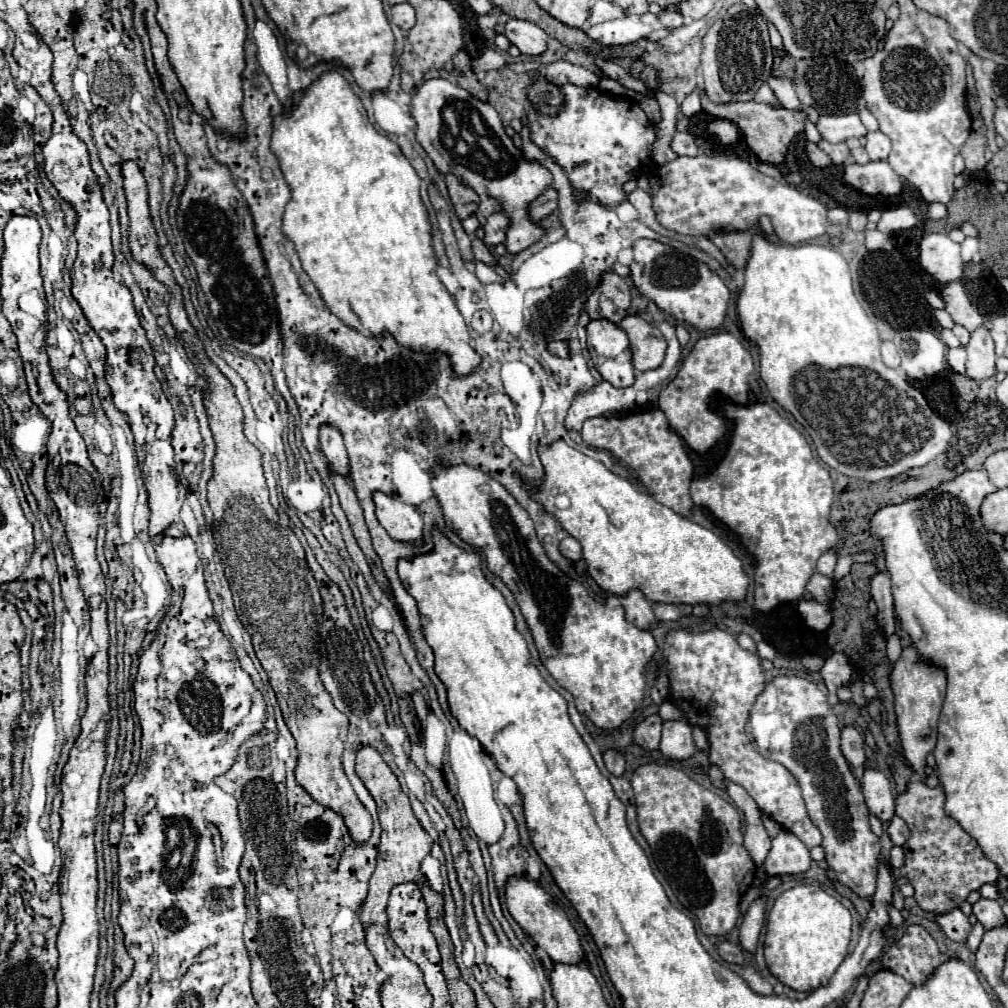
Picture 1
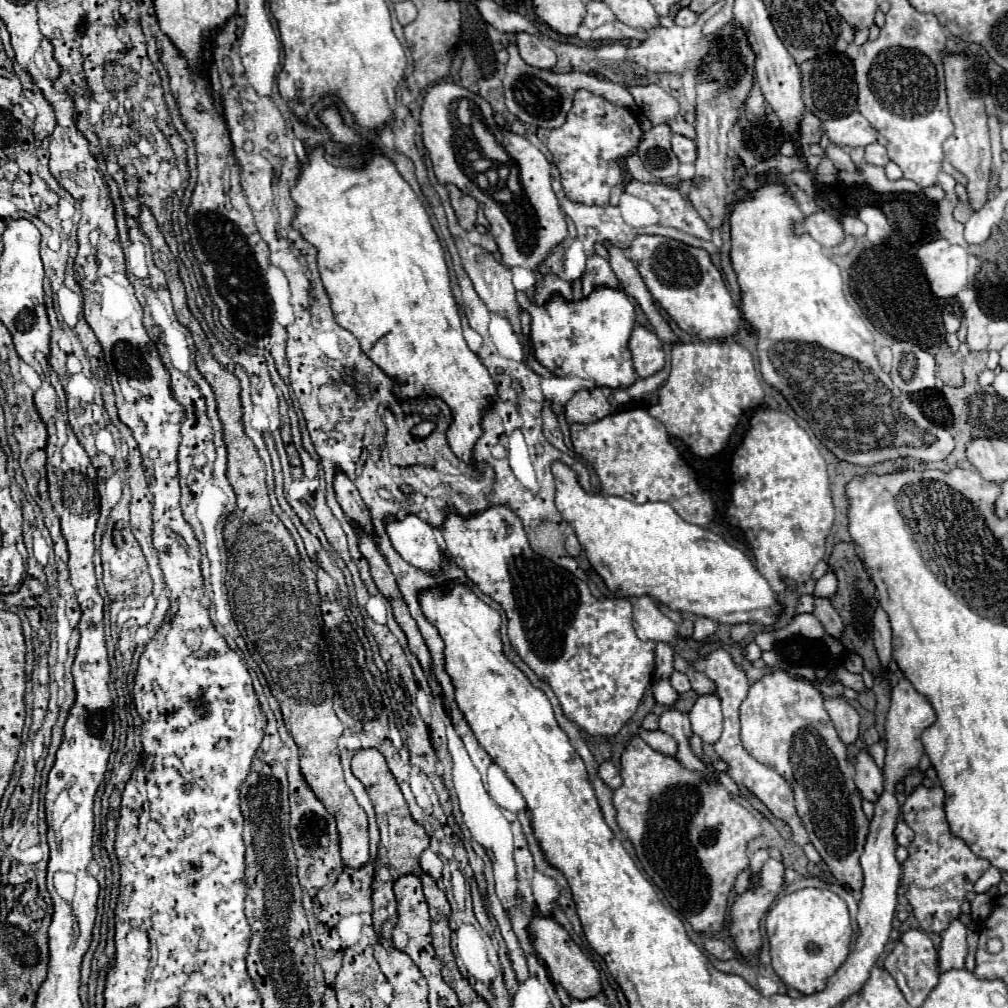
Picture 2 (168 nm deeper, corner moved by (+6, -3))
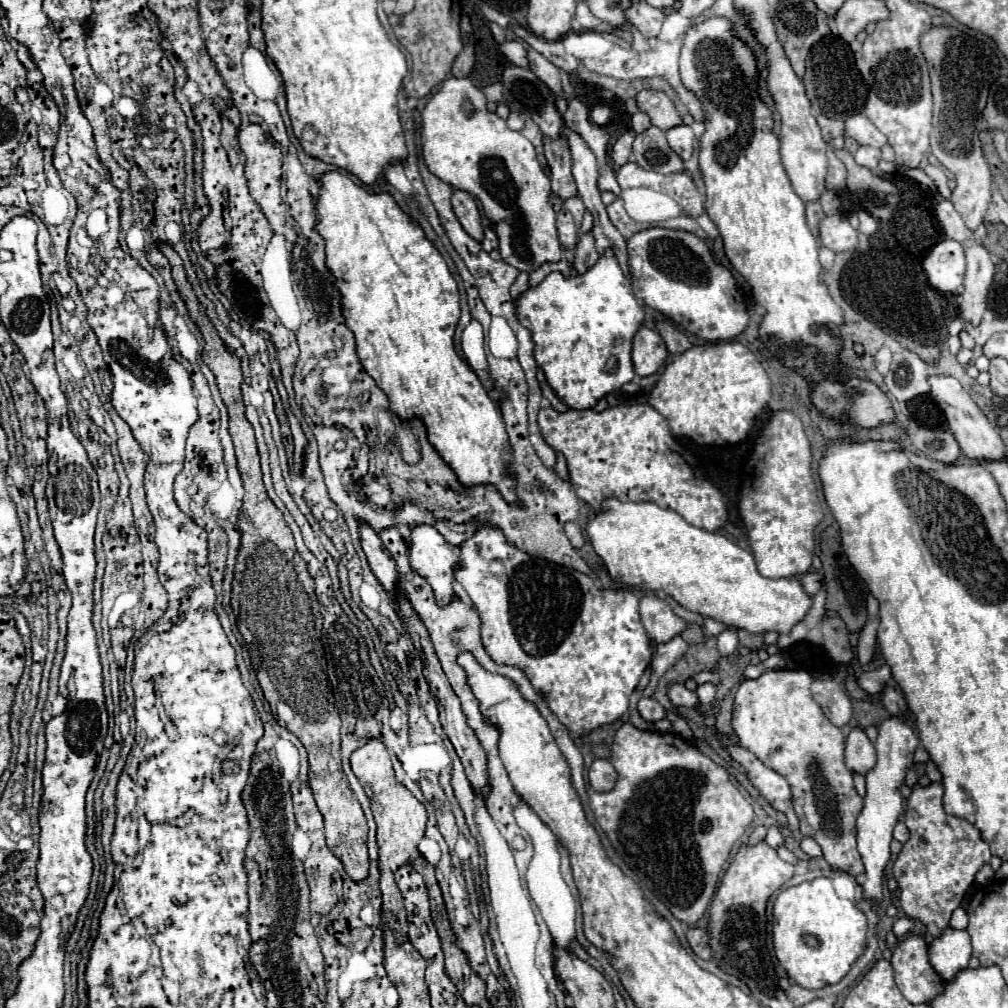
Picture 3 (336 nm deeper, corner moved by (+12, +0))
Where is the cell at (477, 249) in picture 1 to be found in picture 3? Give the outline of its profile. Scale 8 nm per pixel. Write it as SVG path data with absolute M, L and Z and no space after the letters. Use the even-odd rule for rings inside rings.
M605 251L599 261L583 275L563 277L561 273L549 273L537 287L529 287L517 297L515 313L521 325L533 333L535 359L537 365L545 371L547 383L571 409L591 409L601 397L619 391L635 377L631 363L631 343L633 335L645 319L645 309L635 299L631 283L623 275L611 251Z

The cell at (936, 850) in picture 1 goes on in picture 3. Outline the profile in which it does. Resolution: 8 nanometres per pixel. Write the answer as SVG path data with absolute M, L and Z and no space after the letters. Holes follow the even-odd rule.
M941 783L913 789L905 809L905 825L911 837L893 863L893 877L899 883L899 903L903 911L923 925L945 929L951 913L961 905L965 891L973 885L975 873L983 863L989 863L991 849L989 843L983 841L981 831L967 819L947 815L941 799Z

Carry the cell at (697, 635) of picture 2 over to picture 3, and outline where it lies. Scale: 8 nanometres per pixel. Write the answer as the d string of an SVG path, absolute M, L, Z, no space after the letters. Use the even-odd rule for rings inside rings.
M707 617L705 619L705 625L703 625L703 631L705 631L705 635L707 637L717 637L721 631L725 631L727 629L727 625L723 625L721 621L715 621L715 619L711 619L711 617Z

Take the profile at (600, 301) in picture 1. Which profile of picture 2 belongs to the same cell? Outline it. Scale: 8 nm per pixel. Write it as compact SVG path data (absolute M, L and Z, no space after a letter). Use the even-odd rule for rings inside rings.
M591 256L591 258L587 258L587 270L585 270L581 282L583 282L583 296L587 296L587 294L591 294L593 290L599 290L599 288L603 288L603 286L611 286L611 288L615 288L615 290L621 288L621 284L619 284L619 280L615 278L615 272L611 270L609 262L603 260L601 256Z

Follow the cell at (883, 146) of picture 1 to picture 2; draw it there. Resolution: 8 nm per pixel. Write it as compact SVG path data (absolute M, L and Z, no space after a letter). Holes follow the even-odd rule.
M873 142L865 148L865 162L869 164L875 164L875 166L885 166L889 162L887 158L887 150L885 146L881 146L879 142Z

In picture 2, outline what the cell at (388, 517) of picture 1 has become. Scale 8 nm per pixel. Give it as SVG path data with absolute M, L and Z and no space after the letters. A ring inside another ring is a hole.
M407 514L403 520L387 516L385 530L403 560L429 574L439 572L443 552L435 540L431 524L423 522L415 514Z

